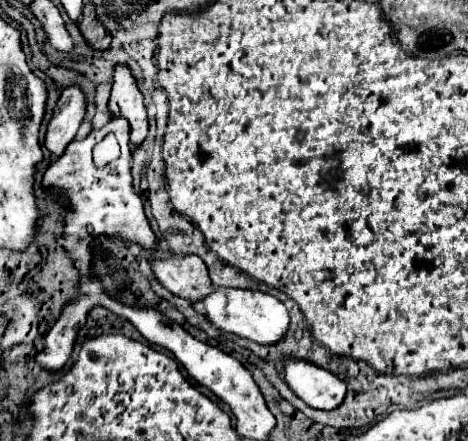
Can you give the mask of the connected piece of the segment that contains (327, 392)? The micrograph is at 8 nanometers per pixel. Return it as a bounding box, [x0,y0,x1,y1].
[283,359,347,411]

